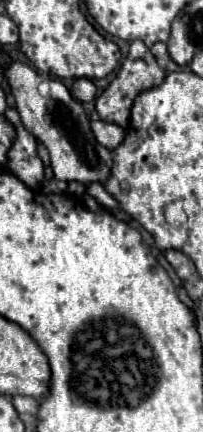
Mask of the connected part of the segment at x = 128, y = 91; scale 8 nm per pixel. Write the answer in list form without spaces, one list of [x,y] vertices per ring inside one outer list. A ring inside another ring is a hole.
[[[133,40],[131,48],[129,48],[129,56],[123,62],[121,70],[117,72],[115,80],[95,100],[95,110],[97,110],[99,118],[105,122],[111,122],[111,124],[119,124],[121,128],[127,128],[129,116],[131,116],[131,104],[133,104],[135,96],[147,88],[153,88],[155,84],[161,84],[163,76],[165,76],[165,70],[155,62],[155,56],[151,54],[151,50],[141,40]]]

